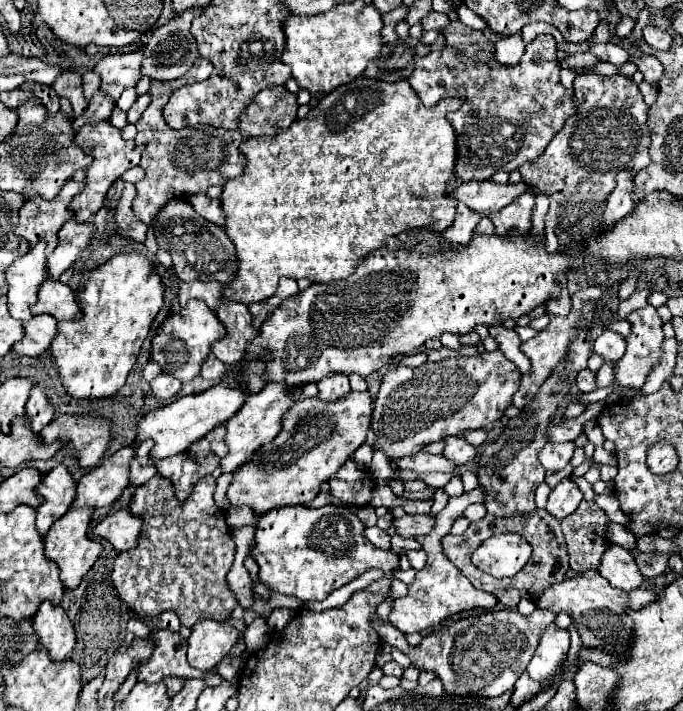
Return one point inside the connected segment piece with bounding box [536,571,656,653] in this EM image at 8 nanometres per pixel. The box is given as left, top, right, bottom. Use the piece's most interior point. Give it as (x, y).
(600, 610)

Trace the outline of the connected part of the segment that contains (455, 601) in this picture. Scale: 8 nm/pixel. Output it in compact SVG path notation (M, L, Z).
M480 487L474 489L472 493L464 493L460 497L450 499L448 505L436 515L436 523L434 523L432 531L428 535L418 537L418 543L428 553L428 563L422 571L416 573L416 579L408 585L408 595L394 601L394 607L392 607L392 613L390 613L390 623L396 629L400 629L404 635L422 633L422 631L442 623L444 619L456 615L456 613L476 609L476 607L492 609L498 603L498 599L494 595L490 595L486 591L478 591L454 565L450 565L450 561L446 559L446 555L442 551L442 545L440 545L440 539L446 533L450 533L450 527L452 527L454 519L458 519L470 503L482 503L482 499L484 499L484 495L482 495Z

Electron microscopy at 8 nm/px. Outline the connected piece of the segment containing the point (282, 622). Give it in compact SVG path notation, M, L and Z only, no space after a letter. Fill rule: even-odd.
M282 607L282 609L272 611L270 617L266 619L266 623L268 623L268 627L270 627L272 631L282 631L282 629L288 625L288 621L290 621L292 617L294 617L294 611Z

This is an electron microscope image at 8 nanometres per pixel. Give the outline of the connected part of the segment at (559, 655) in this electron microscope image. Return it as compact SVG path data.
M556 623L548 625L540 639L540 645L528 665L530 677L540 683L554 679L560 671L560 665L562 665L568 649L570 649L568 629L560 629Z

